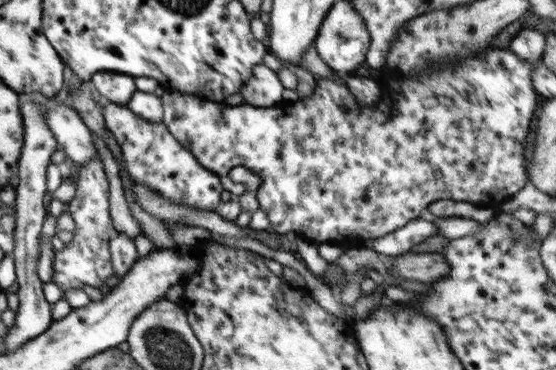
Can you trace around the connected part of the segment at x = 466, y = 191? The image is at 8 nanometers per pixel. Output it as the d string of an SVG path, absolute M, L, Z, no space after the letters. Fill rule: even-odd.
M492 47L485 51L481 56L470 56L464 58L461 62L453 66L441 65L438 71L428 70L425 75L412 76L410 79L395 78L395 73L392 72L386 65L381 67L379 77L381 98L370 107L361 106L357 101L350 88L345 82L345 77L336 73L333 78L318 78L316 81L315 90L310 97L299 98L294 109L294 102L289 105L277 104L270 107L254 107L250 104L240 104L238 106L226 105L223 102L210 102L202 100L199 96L190 92L178 92L166 90L161 95L161 102L164 109L164 124L168 131L202 164L202 167L213 171L218 175L222 182L223 189L230 191L235 196L241 196L246 193L246 186L242 183L235 183L230 180L228 172L233 167L246 167L250 171L260 176L261 183L257 189L256 197L259 203L259 208L266 213L268 221L270 221L270 230L277 234L286 234L288 231L295 231L296 235L313 241L316 244L326 243L326 241L346 241L354 239L354 237L364 237L365 245L368 242L378 239L384 235L388 235L396 231L400 227L404 227L413 219L420 218L421 213L431 203L439 199L448 199L452 201L464 201L472 203L479 207L486 207L495 210L513 198L515 193L518 193L529 180L529 175L526 171L527 160L523 153L523 143L530 131L530 121L534 117L534 111L538 107L538 99L536 91L533 88L532 72L533 69L540 64L528 63L522 61L516 54L509 50L503 50Z

